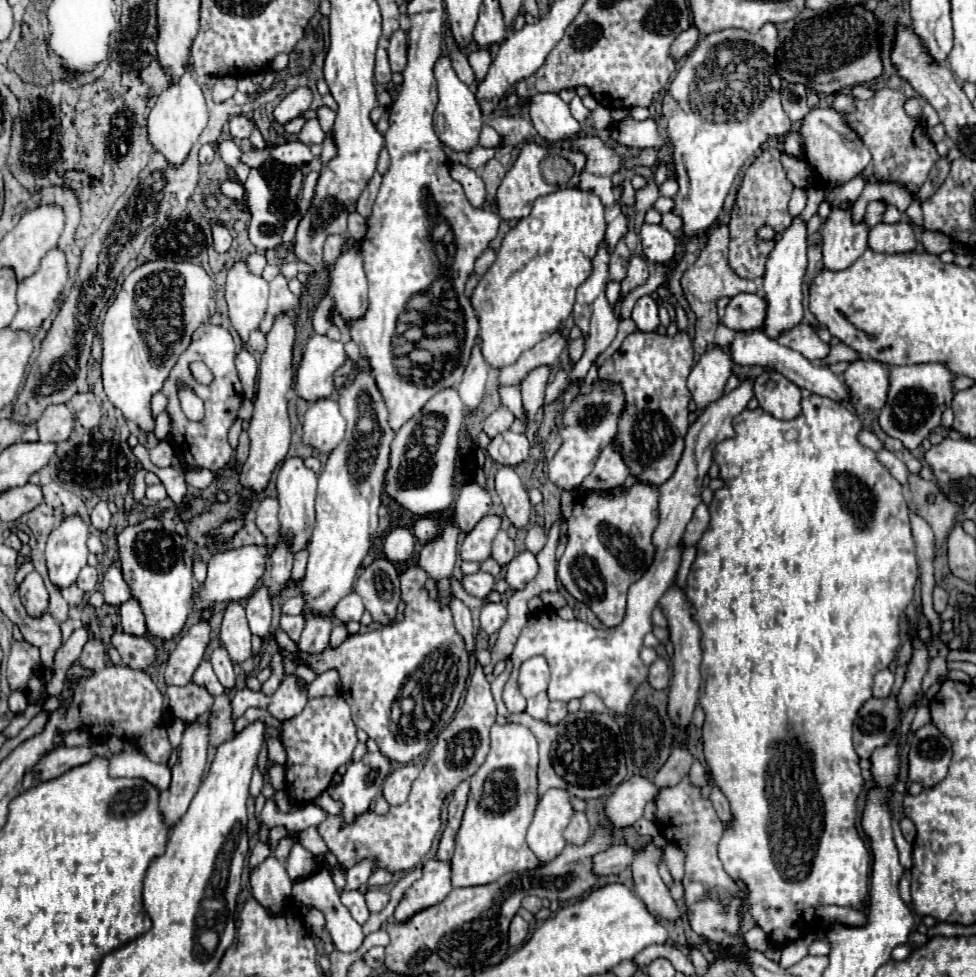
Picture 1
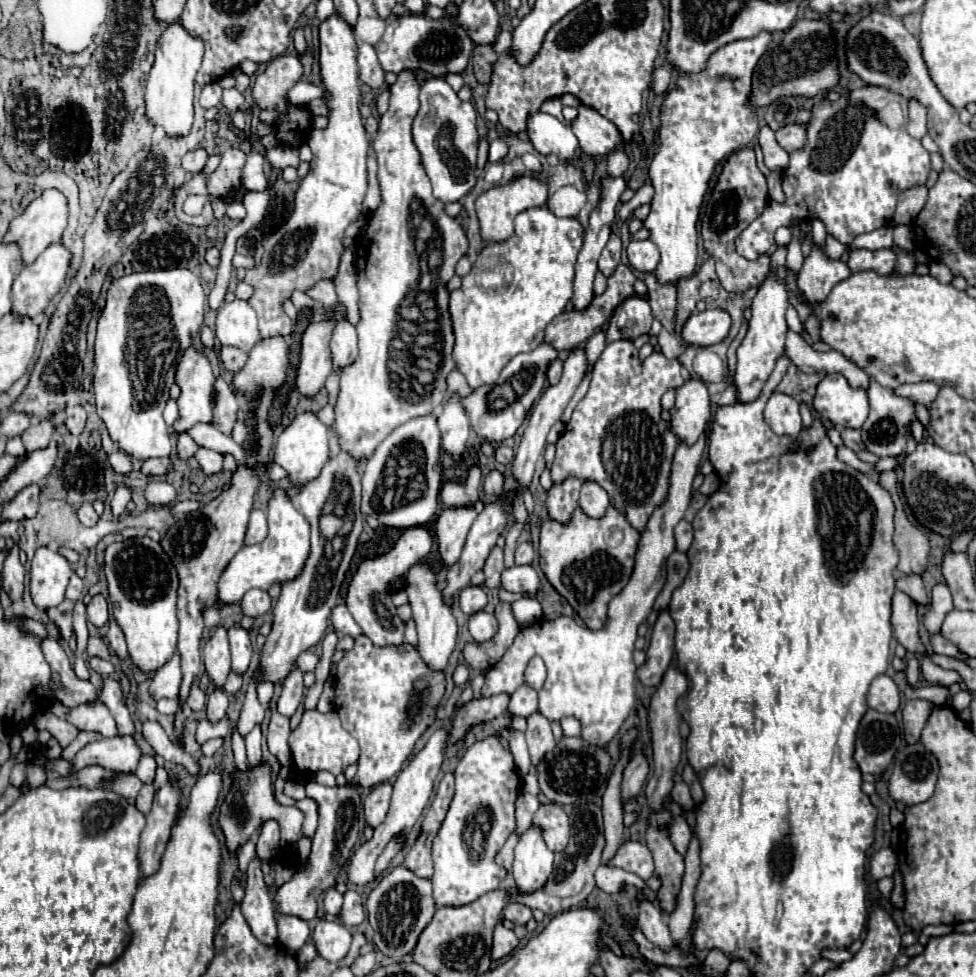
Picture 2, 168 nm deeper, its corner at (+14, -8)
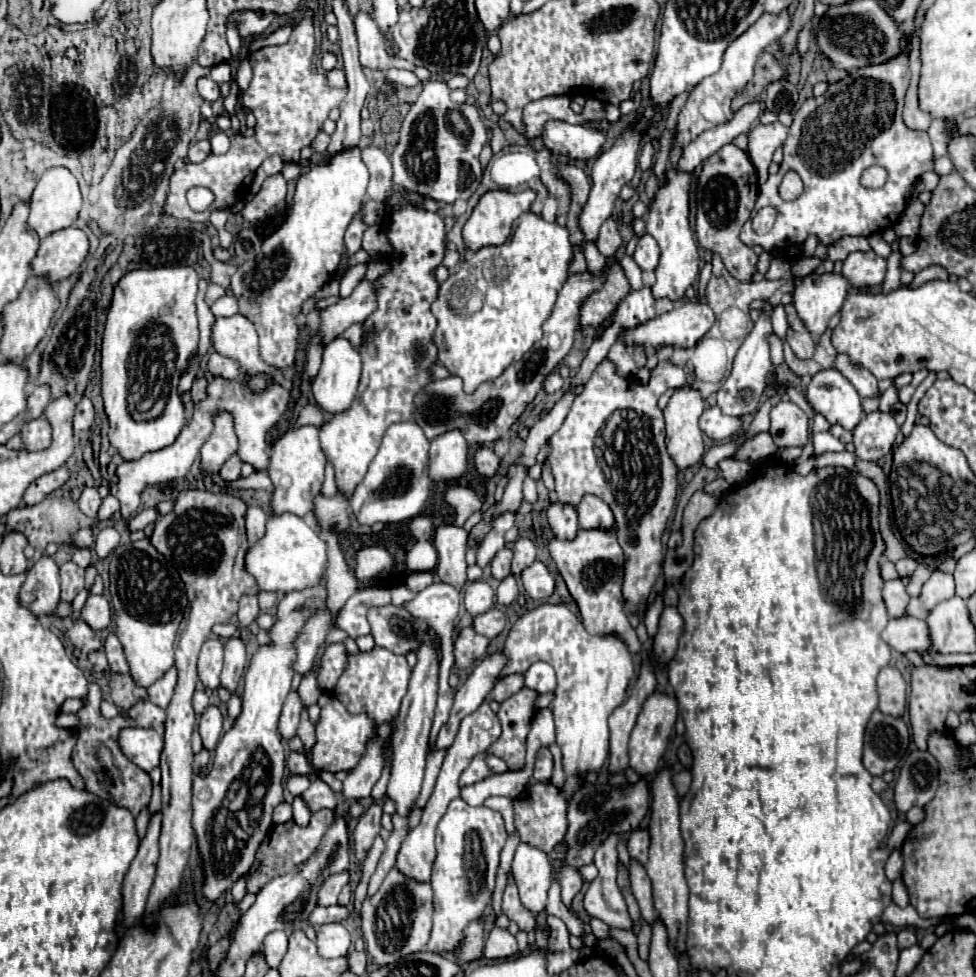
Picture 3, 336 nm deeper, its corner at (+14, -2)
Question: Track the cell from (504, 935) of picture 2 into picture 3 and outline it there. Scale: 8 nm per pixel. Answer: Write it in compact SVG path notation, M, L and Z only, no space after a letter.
M494 926L488 940L486 940L484 956L488 960L496 960L496 958L510 958L514 954L518 954L516 938L508 930L502 930L502 928Z

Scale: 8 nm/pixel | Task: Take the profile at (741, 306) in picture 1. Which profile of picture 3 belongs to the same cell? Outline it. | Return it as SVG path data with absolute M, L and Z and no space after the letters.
M684 302L676 306L672 312L666 312L662 316L652 318L650 322L644 322L642 326L634 326L634 330L622 330L618 334L618 340L626 346L638 346L638 348L658 348L658 346L674 346L674 348L692 348L696 342L712 328L714 324L714 312L708 304L702 302Z

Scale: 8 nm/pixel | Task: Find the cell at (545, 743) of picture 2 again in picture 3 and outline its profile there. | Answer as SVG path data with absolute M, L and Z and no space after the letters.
M540 748L540 752L536 754L536 766L534 766L534 780L544 782L550 780L552 776L552 768L554 768L554 760L548 748Z

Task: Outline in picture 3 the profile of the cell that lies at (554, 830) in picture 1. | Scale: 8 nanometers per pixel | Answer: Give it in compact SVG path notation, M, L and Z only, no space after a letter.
M520 844L514 854L512 874L520 892L520 902L534 916L544 912L546 894L552 882L552 862L546 852Z

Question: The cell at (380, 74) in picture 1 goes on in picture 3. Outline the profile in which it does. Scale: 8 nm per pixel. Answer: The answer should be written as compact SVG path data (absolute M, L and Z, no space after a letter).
M358 12L354 14L354 28L358 34L358 50L360 50L360 64L376 70L396 68L394 60L388 56L384 46L384 36L378 30L376 22L370 14Z

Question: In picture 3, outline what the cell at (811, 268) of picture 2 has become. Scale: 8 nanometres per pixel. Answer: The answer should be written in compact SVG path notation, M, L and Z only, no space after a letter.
M808 274L794 292L794 306L806 330L818 340L826 328L828 320L840 312L844 298L848 294L848 282L844 276L836 274Z

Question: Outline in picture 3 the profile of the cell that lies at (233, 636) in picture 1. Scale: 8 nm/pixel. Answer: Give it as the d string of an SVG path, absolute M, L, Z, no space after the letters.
M212 636L204 642L198 656L198 678L208 690L216 690L220 686L220 670L222 670L222 642Z

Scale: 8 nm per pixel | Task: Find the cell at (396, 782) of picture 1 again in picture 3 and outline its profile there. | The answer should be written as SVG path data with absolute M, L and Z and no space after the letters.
M372 804L360 818L358 824L354 828L354 854L356 858L362 862L368 856L368 850L372 848L374 838L380 832L380 816L382 816L382 808L380 804Z

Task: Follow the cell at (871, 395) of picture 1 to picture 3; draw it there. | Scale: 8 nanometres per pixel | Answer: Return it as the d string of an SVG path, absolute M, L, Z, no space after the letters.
M836 368L820 370L812 376L806 388L806 400L816 414L822 414L830 424L840 424L846 430L862 420L860 396L846 376Z

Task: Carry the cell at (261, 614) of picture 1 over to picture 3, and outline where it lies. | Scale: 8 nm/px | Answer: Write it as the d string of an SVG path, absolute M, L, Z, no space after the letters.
M232 636L224 646L224 668L220 676L220 686L234 692L246 664L246 646L240 638Z

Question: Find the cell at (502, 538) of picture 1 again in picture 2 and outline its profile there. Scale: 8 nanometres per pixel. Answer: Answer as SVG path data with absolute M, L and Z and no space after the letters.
M494 546L486 564L484 564L484 574L486 574L486 582L484 586L488 590L492 588L498 588L500 586L500 572L504 570L504 554L502 554L502 548L500 546Z

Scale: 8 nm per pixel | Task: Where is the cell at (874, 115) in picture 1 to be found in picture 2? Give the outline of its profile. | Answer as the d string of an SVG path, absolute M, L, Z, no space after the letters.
M864 86L842 94L840 100L830 102L828 98L820 100L812 108L812 120L808 122L808 144L800 152L790 154L790 164L782 174L782 188L786 202L778 204L770 200L766 210L736 238L736 250L746 260L756 260L760 254L768 252L774 242L774 232L778 226L788 226L794 220L820 218L828 234L832 234L842 244L852 244L852 240L864 232L872 232L880 226L890 224L896 210L898 194L924 184L930 172L930 154L922 148L920 140L912 138L906 130L908 124L908 100L900 94L888 92L878 86Z

